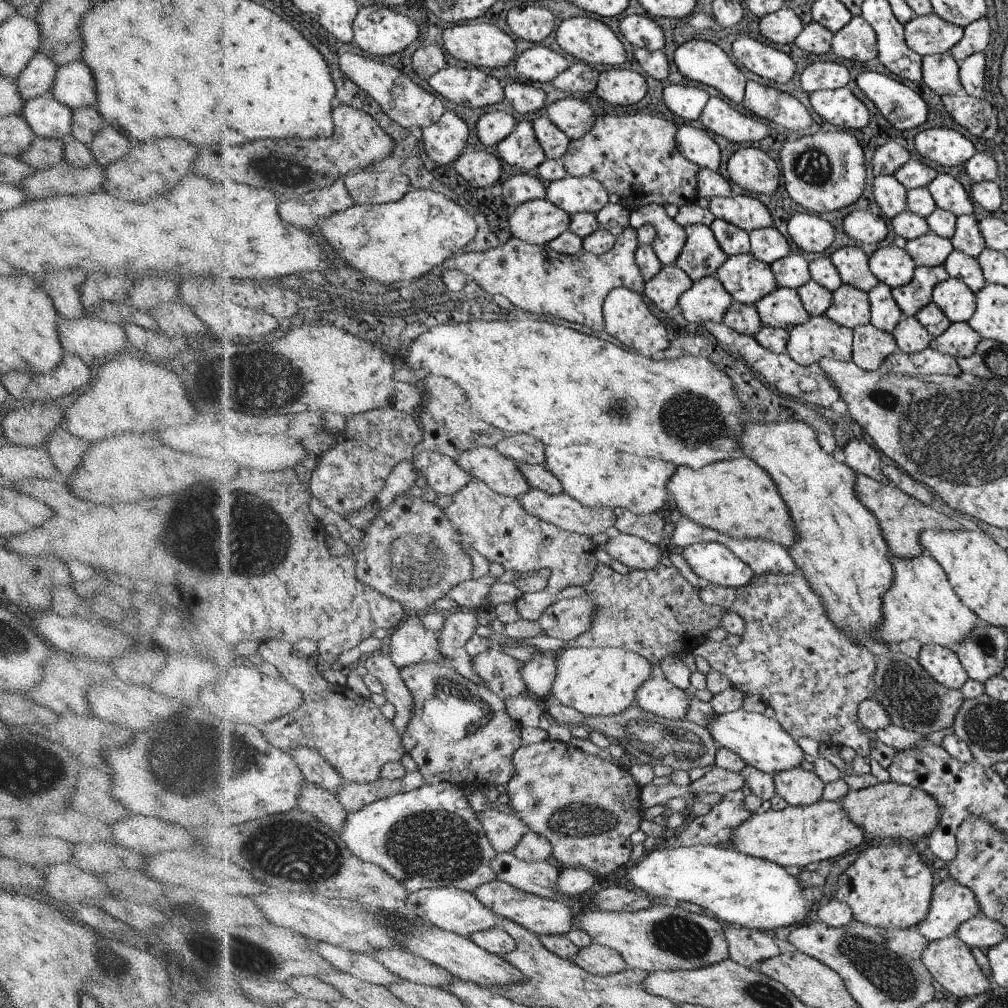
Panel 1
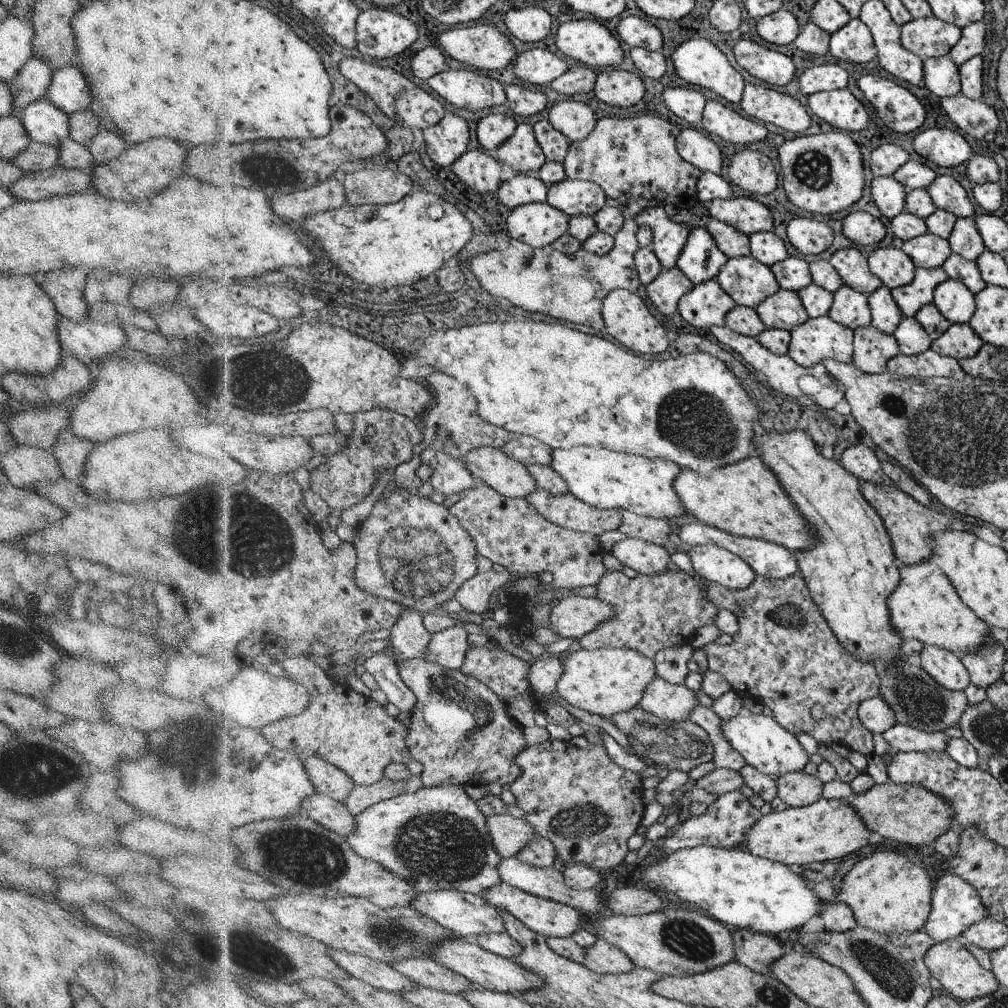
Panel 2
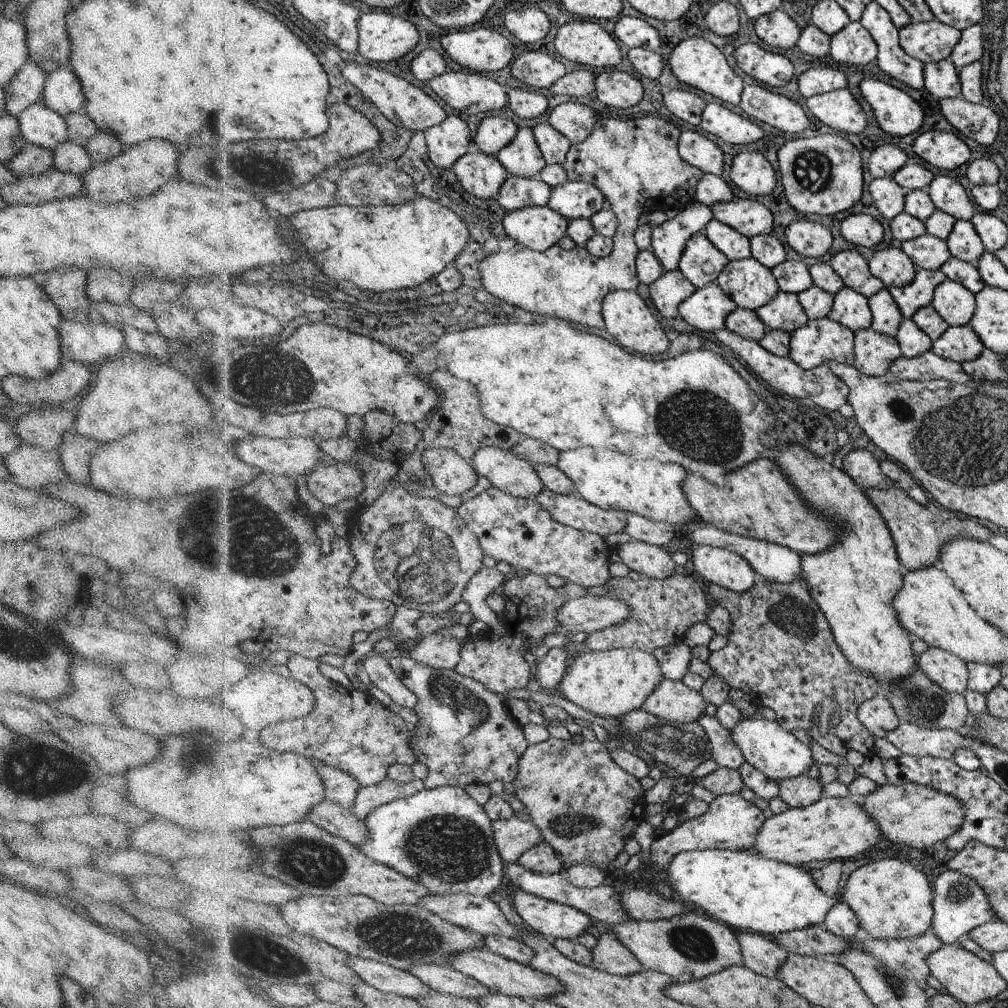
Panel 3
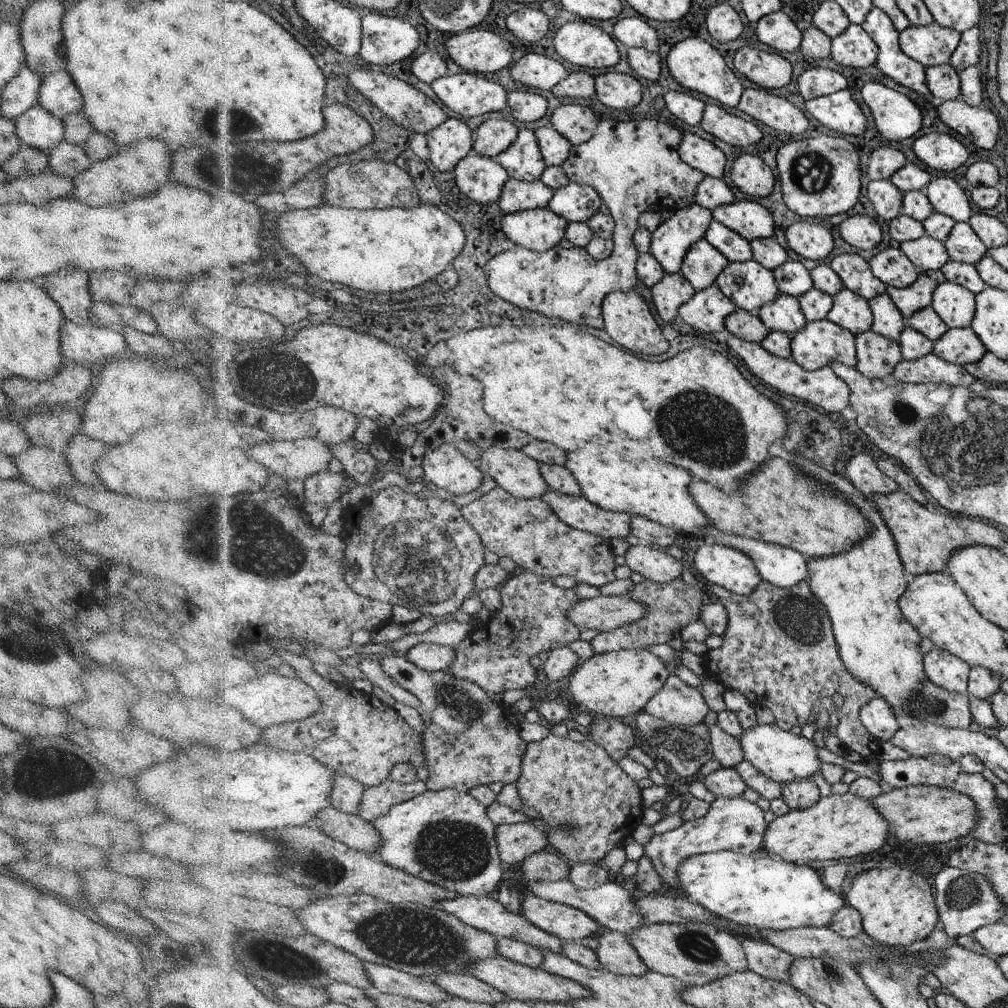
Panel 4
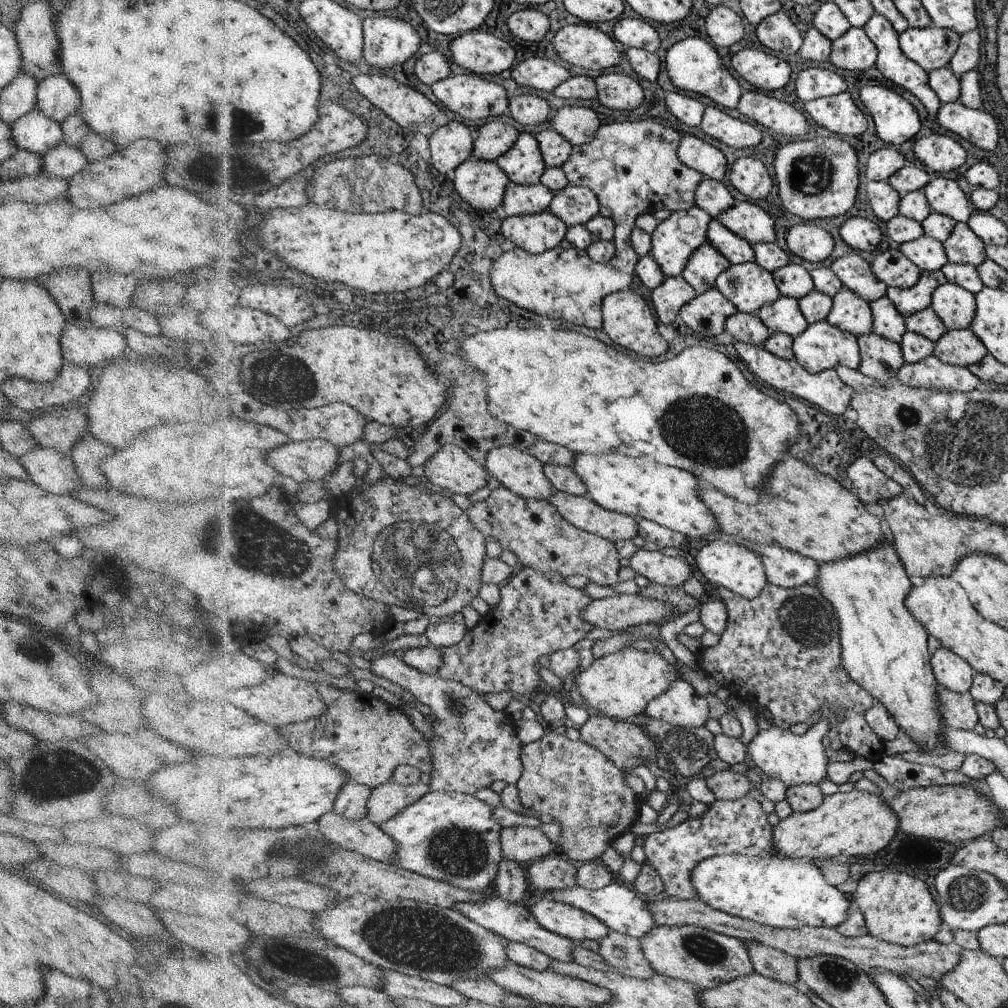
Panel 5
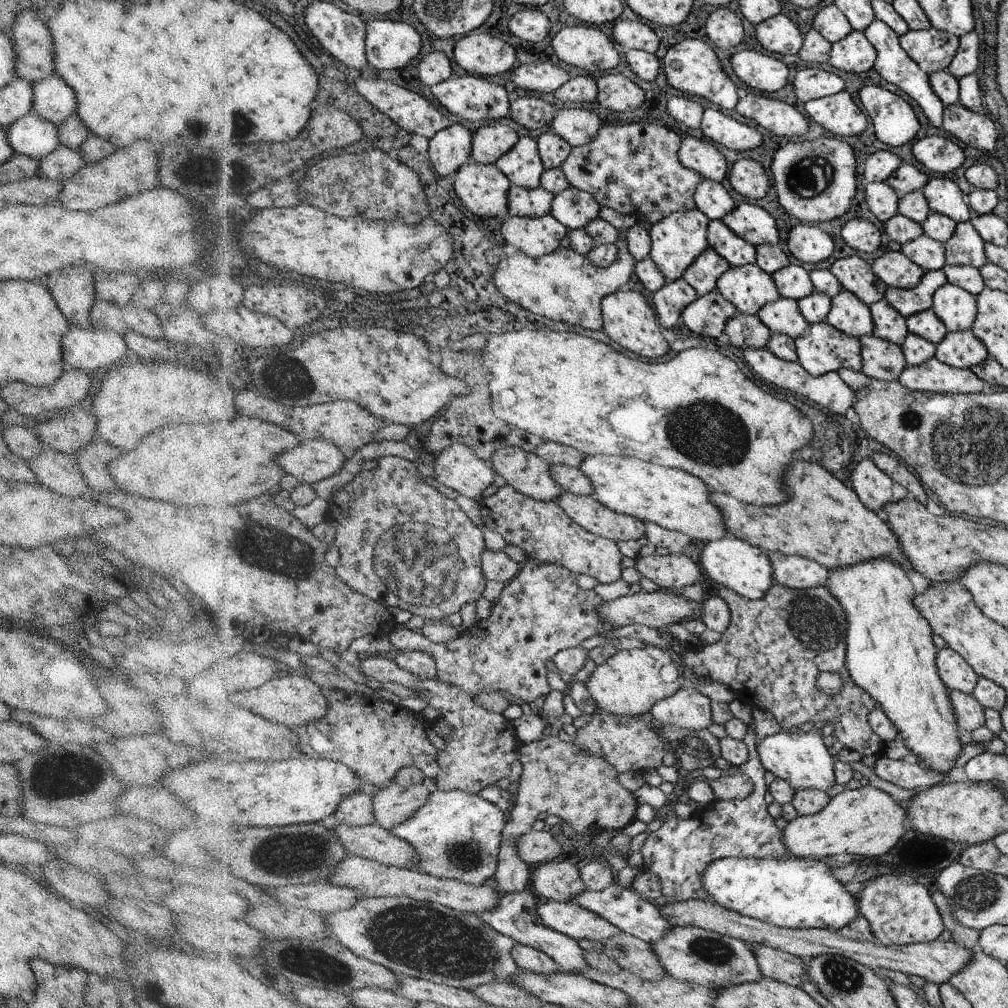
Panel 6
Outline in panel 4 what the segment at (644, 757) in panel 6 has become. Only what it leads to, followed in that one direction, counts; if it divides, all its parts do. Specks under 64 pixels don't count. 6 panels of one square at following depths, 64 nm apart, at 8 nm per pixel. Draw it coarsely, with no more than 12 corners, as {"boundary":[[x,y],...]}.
{"boundary":[[593,716],[587,738],[612,760],[628,757],[634,730],[620,719]]}

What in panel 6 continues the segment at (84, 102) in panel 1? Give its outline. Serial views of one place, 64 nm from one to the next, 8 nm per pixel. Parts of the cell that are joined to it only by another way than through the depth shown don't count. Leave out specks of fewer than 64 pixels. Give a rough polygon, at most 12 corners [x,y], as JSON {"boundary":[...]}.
{"boundary":[[56,73],[32,87],[31,112],[58,127],[76,94]]}

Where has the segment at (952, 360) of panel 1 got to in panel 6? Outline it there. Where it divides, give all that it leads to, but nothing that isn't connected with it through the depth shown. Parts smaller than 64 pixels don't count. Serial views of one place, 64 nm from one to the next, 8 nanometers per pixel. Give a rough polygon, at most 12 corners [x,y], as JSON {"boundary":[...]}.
{"boundary":[[936,357],[907,365],[912,392],[978,394],[984,380]]}

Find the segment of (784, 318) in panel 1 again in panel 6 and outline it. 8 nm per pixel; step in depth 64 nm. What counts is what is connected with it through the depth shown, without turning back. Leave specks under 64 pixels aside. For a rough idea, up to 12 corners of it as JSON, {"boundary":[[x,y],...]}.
{"boundary":[[780,297],[757,312],[772,333],[809,330],[798,301]]}

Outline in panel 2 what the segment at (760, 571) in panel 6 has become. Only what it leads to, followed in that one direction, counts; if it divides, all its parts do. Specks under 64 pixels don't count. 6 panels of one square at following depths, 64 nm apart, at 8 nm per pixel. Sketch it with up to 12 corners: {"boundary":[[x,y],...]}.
{"boundary":[[714,545],[687,549],[697,579],[732,590],[755,582],[754,569]]}

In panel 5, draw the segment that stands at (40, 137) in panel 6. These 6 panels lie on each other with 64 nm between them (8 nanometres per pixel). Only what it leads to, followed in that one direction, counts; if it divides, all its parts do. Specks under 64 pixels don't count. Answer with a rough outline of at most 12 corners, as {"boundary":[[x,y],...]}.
{"boundary":[[35,108],[11,125],[16,148],[46,156],[60,123]]}

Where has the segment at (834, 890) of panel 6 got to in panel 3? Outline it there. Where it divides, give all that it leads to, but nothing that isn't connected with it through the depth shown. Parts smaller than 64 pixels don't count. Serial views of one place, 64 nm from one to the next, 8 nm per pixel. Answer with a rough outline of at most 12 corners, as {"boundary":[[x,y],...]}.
{"boundary":[[693,850],[665,891],[738,931],[822,923],[839,896],[754,850]]}

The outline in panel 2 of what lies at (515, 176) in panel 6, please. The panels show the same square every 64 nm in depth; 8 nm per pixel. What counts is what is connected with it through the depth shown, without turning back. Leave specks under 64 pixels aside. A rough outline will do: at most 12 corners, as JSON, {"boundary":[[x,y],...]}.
{"boundary":[[520,124],[494,152],[520,174],[546,162],[534,126]]}

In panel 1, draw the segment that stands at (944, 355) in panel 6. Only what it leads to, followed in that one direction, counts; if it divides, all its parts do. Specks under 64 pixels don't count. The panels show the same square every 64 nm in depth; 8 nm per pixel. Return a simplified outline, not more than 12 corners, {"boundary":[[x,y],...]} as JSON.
{"boundary":[[951,323],[931,347],[956,358],[975,354],[982,337]]}

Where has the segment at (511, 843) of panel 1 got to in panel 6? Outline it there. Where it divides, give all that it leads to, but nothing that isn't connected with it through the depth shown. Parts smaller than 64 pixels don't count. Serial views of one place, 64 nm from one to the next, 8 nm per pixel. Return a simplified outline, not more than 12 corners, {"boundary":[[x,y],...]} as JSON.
{"boundary":[[540,828],[516,838],[518,856],[532,869],[567,852]]}

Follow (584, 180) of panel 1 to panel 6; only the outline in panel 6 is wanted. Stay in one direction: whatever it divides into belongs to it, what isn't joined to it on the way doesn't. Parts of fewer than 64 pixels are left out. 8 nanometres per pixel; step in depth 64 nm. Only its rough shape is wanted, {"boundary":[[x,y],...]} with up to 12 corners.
{"boundary":[[569,186],[551,215],[580,230],[599,217],[592,193]]}

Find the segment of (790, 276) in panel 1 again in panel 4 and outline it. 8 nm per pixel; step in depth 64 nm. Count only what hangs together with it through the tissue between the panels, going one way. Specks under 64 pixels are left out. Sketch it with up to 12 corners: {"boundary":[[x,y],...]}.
{"boundary":[[788,260],[773,270],[779,292],[806,295],[815,286],[806,266]]}

